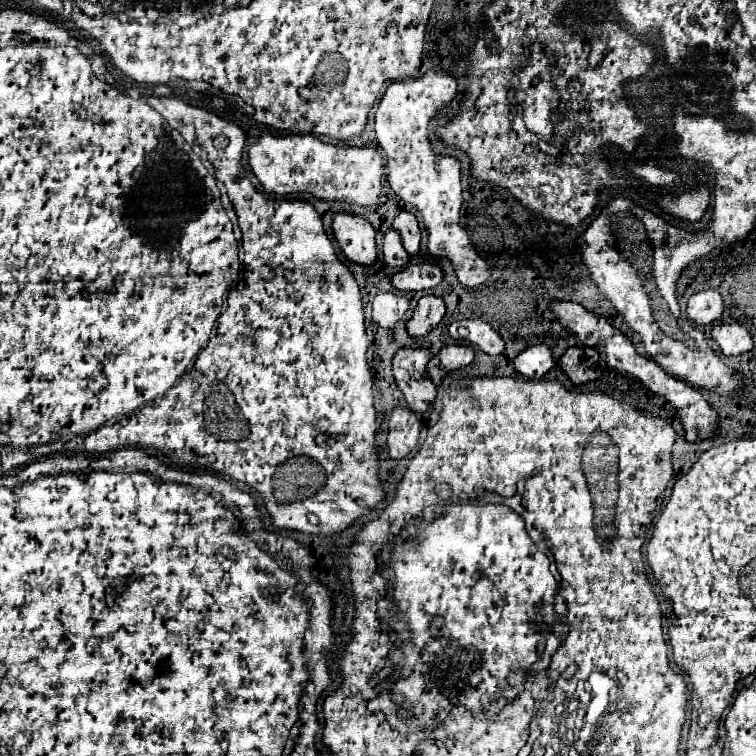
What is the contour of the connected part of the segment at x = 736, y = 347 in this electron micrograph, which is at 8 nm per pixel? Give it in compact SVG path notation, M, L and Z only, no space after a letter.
M716 325L712 329L712 339L718 343L720 351L730 357L730 355L742 355L752 351L754 341L752 335L742 327L742 325Z

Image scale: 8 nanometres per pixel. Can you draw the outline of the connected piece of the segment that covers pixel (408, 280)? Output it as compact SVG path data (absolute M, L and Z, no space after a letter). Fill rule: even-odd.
M416 263L400 269L392 277L392 285L398 291L428 291L442 281L444 273L436 263Z

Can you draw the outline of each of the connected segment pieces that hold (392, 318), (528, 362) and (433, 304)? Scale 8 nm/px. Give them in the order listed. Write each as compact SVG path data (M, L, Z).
M378 293L372 301L372 321L384 329L392 329L408 313L408 299L394 293Z
M532 345L526 351L522 351L514 363L520 375L530 379L540 379L556 365L556 359L546 345Z
M424 295L414 309L412 319L406 323L408 335L416 337L416 339L426 337L442 321L444 313L446 313L446 307L444 307L444 301L440 297Z

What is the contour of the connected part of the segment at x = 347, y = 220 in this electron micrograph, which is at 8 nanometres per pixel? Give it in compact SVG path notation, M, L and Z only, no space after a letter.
M338 213L334 217L334 237L346 255L348 261L358 263L358 265L374 265L378 255L376 255L376 231L374 227L362 219L360 215L346 215Z

